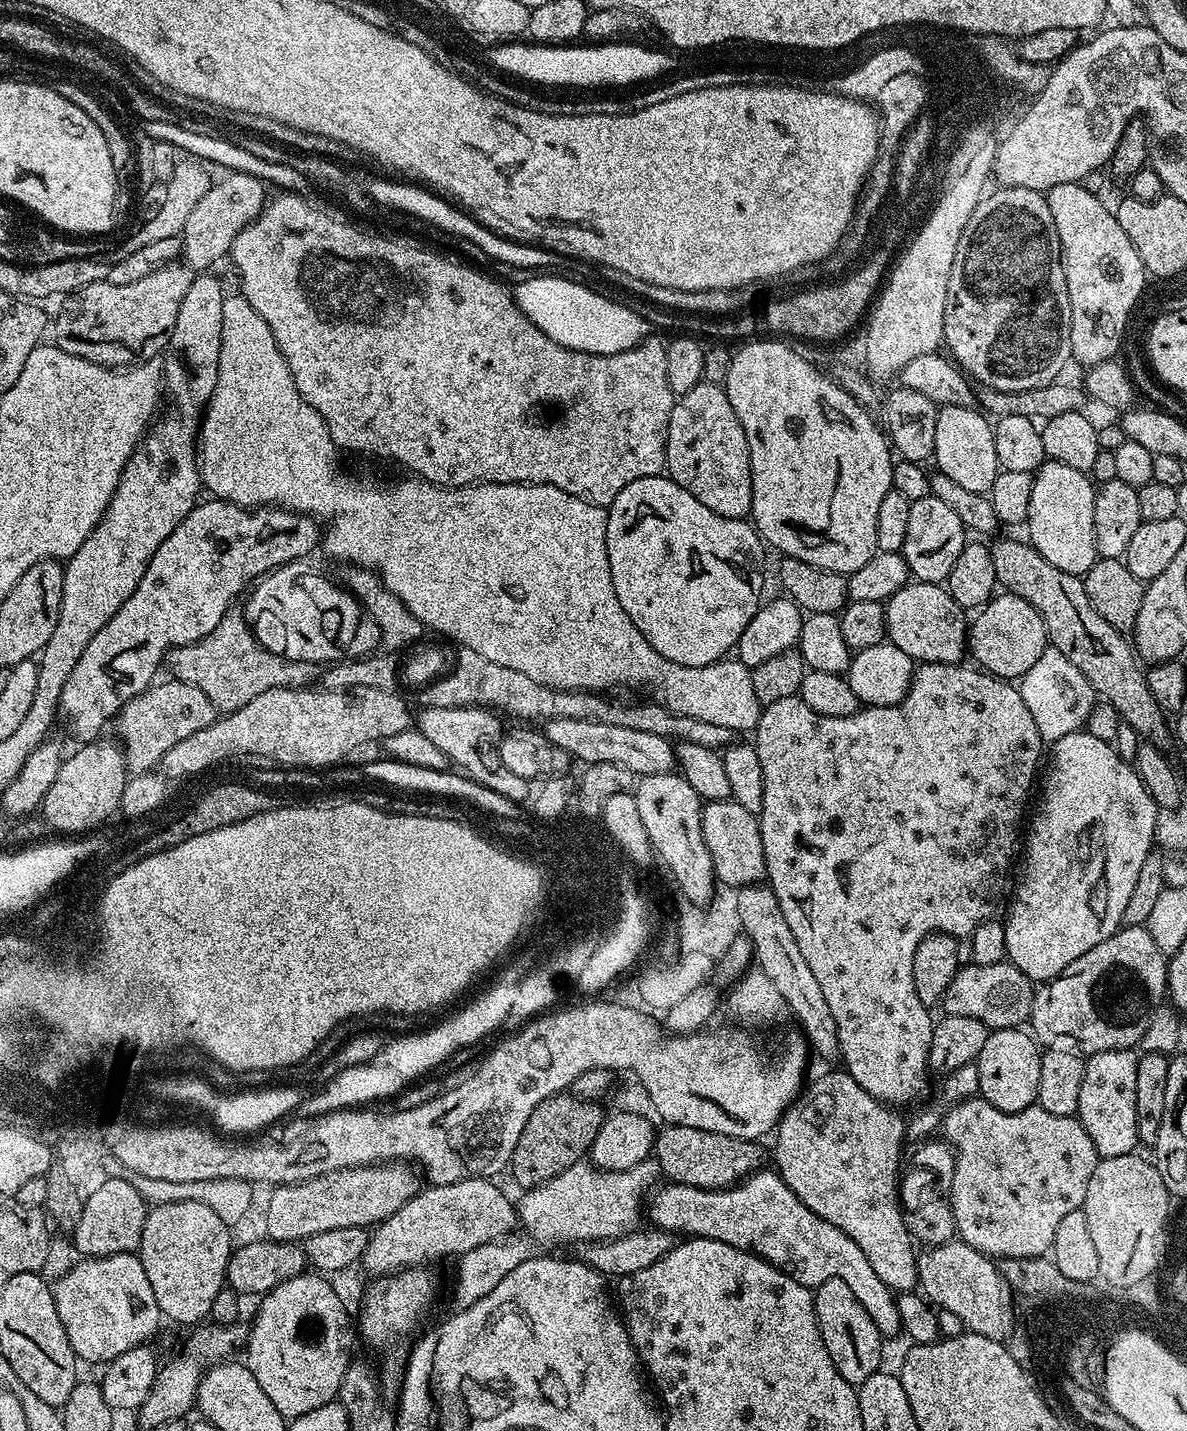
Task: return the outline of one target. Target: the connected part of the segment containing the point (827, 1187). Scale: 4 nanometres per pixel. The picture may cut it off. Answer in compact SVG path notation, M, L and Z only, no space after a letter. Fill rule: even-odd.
M839 1071L828 1072L825 1076L818 1077L813 1084L811 1081L801 1091L799 1097L793 1100L791 1106L784 1111L784 1115L780 1117L780 1123L774 1129L774 1137L776 1136L776 1164L774 1164L774 1168L786 1182L786 1186L790 1186L790 1190L794 1190L794 1194L798 1194L798 1198L802 1203L810 1210L814 1210L814 1214L818 1214L826 1222L838 1226L838 1230L842 1230L847 1236L854 1238L854 1242L858 1242L858 1250L862 1250L862 1254L866 1254L866 1259L870 1261L870 1266L874 1266L874 1274L878 1274L878 1278L882 1278L882 1282L886 1287L891 1288L893 1293L896 1294L910 1292L918 1284L918 1252L917 1249L912 1249L914 1239L911 1233L908 1232L905 1224L906 1216L902 1211L898 1187L898 1177L902 1172L900 1151L906 1148L904 1139L906 1120L904 1116L900 1117L896 1113L899 1111L895 1107L883 1104L880 1100L875 1100L870 1094L866 1094L866 1090L862 1090L862 1086L858 1086L858 1082L854 1082L854 1078L849 1076L847 1071Z

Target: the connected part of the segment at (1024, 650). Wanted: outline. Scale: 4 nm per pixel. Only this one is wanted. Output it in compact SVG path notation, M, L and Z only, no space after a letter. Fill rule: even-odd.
M1012 592L993 595L992 599L975 613L976 621L970 624L970 635L966 645L970 656L983 671L1001 677L1009 682L1026 674L1038 658L1042 658L1044 649L1049 647L1046 626L1030 606L1022 598L1018 598Z

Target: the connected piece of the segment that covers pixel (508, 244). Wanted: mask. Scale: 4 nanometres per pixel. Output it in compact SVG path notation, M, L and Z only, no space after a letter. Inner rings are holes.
M380 180L377 184L367 185L368 196L372 199L373 205L389 208L392 212L405 212L416 220L425 220L452 236L460 236L461 241L469 240L474 242L484 253L494 260L506 262L512 268L523 270L523 268L538 268L534 270L552 270L556 264L557 257L549 249L543 246L533 246L528 242L517 242L509 237L493 232L492 229L480 223L475 216L469 214L463 207L457 206L451 199L429 190L416 182L400 182L395 184L392 180Z

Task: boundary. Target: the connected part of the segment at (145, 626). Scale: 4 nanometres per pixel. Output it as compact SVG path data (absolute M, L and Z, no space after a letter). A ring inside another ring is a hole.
M208 498L205 504L204 501L197 503L196 507L190 510L190 514L186 514L186 518L182 518L182 522L178 522L178 526L174 526L174 534L170 534L170 538L166 538L166 542L162 542L162 546L158 546L158 550L154 550L154 554L146 566L146 574L142 574L142 582L138 582L134 594L130 594L130 598L126 598L126 602L118 610L118 614L114 614L114 618L110 618L110 622L106 622L106 626L102 626L102 630L98 630L98 634L94 634L94 638L90 638L90 646L86 646L86 650L82 650L82 658L78 658L78 666L74 666L74 674L70 674L70 678L62 690L59 706L63 719L64 716L68 719L68 728L72 731L72 736L76 739L76 742L95 742L101 739L103 732L100 731L107 724L109 727L110 722L115 721L120 714L120 709L126 706L126 702L130 702L150 687L154 680L152 675L155 674L156 667L159 664L161 667L165 663L168 653L174 648L196 644L202 638L206 638L206 634L210 634L216 629L222 622L222 618L228 615L230 609L235 605L232 603L235 602L236 595L244 587L247 589L253 582L259 581L269 572L282 567L284 564L295 564L303 561L308 558L304 556L310 555L315 548L319 549L322 544L322 528L321 525L316 524L319 523L313 517L279 506L261 506L254 509L240 508L236 504L231 504L228 500L217 500L215 498Z

